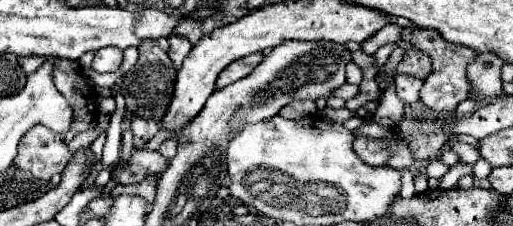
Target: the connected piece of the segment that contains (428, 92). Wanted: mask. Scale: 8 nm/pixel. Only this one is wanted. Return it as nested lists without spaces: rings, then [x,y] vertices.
[[[406,28],[402,34],[404,40],[410,40],[418,50],[426,52],[432,58],[432,74],[424,80],[424,86],[420,90],[420,100],[436,110],[436,112],[452,112],[456,106],[466,100],[466,94],[470,90],[470,82],[466,80],[466,64],[476,58],[476,52],[472,48],[450,44],[448,40],[442,40],[436,30],[410,30]]]

